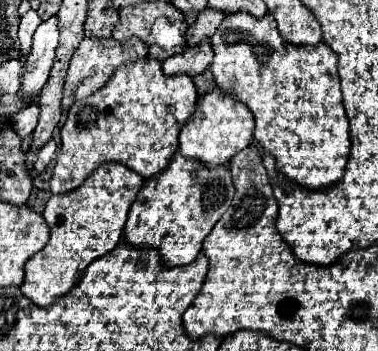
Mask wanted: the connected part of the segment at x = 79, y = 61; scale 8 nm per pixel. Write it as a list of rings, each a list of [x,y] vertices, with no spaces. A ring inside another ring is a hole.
[[[84,37],[82,43],[76,47],[70,67],[68,67],[68,75],[66,75],[66,83],[64,83],[64,99],[62,99],[62,107],[70,109],[74,101],[84,99],[88,95],[92,95],[94,91],[98,91],[108,77],[112,77],[112,73],[116,71],[118,65],[128,63],[128,61],[138,61],[142,57],[148,55],[148,45],[144,41],[138,41],[138,37],[126,39],[126,41],[116,41],[116,39],[96,39],[96,37]]]

